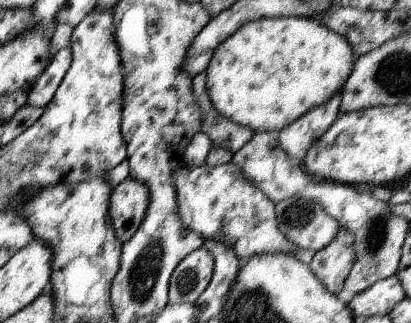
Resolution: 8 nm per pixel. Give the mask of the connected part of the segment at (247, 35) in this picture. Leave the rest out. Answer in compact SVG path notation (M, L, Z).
M260 18L242 24L216 48L206 68L206 88L216 110L235 124L254 132L282 130L343 88L355 60L346 38L317 20Z

